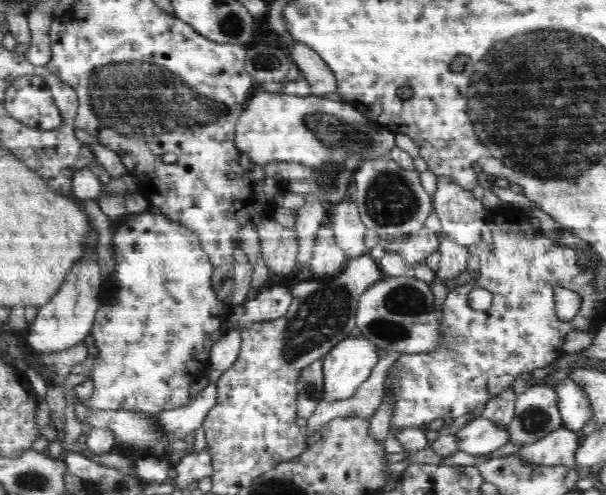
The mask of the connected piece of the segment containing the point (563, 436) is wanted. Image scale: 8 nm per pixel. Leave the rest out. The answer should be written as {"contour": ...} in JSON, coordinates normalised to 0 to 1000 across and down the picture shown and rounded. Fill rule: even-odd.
{"contour":[[[929,861],[908,873],[904,881],[860,903],[847,921],[860,929],[860,937],[884,941],[939,941],[954,952],[955,968],[970,962],[972,941],[954,941],[949,913],[960,881],[955,871],[937,869]]]}

